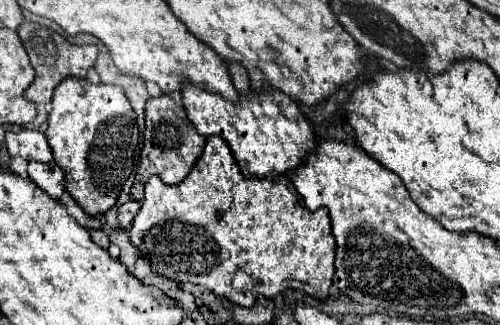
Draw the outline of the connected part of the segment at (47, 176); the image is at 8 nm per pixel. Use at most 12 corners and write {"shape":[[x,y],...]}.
{"shape":[[30,161],[28,175],[42,191],[60,199],[64,171],[54,161]]}

